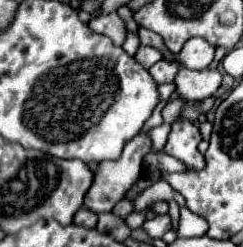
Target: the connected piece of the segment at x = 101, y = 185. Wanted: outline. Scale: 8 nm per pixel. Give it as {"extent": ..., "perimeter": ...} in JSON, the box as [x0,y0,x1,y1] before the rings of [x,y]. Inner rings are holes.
{"extent":[84,134,150,214],"perimeter":[[[140,134],[124,146],[118,160],[100,162],[92,186],[84,196],[84,206],[96,214],[112,212],[114,204],[124,198],[126,190],[142,174],[142,158],[150,152],[150,146],[148,134]]]}

